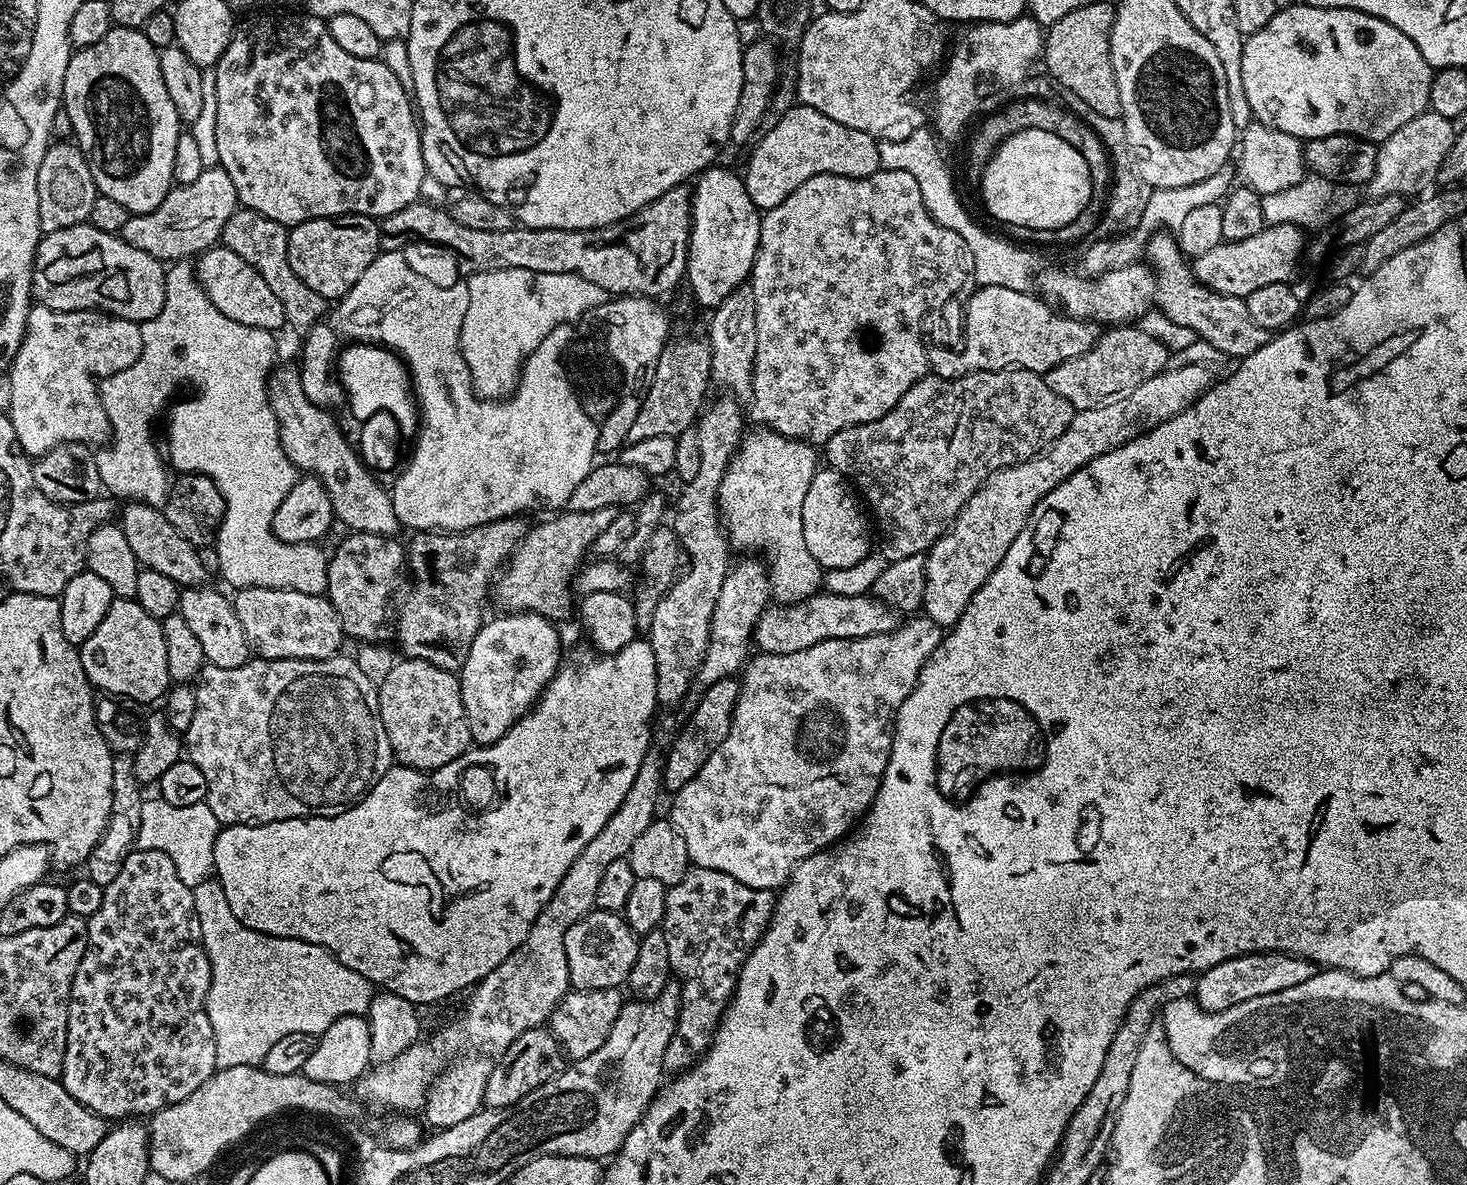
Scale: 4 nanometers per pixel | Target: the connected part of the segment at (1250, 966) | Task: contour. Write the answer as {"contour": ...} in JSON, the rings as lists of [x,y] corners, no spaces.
{"contour":[[[1260,952],[1235,956],[1210,967],[1197,977],[1194,999],[1207,1012],[1221,1012],[1230,1009],[1251,998],[1260,998],[1265,994],[1278,993],[1281,990],[1298,986],[1301,982],[1316,976],[1317,965],[1301,956],[1287,952]]]}

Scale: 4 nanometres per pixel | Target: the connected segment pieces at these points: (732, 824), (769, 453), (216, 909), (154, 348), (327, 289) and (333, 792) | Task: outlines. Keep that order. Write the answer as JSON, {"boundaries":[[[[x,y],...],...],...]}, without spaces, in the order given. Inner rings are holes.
{"boundaries":[[[[923,614],[913,615],[905,620],[908,620],[905,624],[903,621],[895,630],[886,634],[874,634],[857,640],[827,640],[818,642],[806,650],[798,650],[798,654],[766,652],[753,655],[747,661],[738,680],[740,693],[737,696],[737,704],[733,707],[730,732],[726,735],[726,740],[710,754],[710,758],[698,770],[698,774],[695,774],[686,786],[676,790],[671,797],[673,798],[672,813],[670,813],[672,825],[682,834],[682,838],[686,838],[688,859],[695,867],[730,874],[730,878],[751,888],[779,890],[784,887],[793,870],[802,861],[824,848],[832,847],[855,829],[861,817],[871,808],[880,789],[892,749],[892,732],[896,728],[896,712],[905,698],[914,690],[918,682],[918,674],[922,674],[922,666],[926,666],[930,654],[934,654],[934,650],[946,635],[945,629],[941,628],[938,622],[934,622]]],[[[771,430],[756,431],[760,432],[749,431],[741,439],[735,456],[728,463],[726,474],[718,486],[716,507],[720,514],[720,523],[728,534],[729,545],[740,554],[762,554],[772,587],[771,599],[780,606],[797,604],[816,595],[825,583],[825,569],[820,567],[814,554],[806,550],[806,538],[802,534],[802,502],[806,498],[806,490],[810,490],[814,474],[818,471],[818,452],[813,445],[803,440],[792,440]]],[[[215,878],[206,880],[201,885],[193,888],[192,897],[194,898],[194,914],[198,914],[200,941],[204,943],[206,958],[210,962],[210,990],[206,998],[206,1010],[210,1018],[210,1026],[214,1030],[217,1069],[229,1068],[230,1066],[246,1066],[247,1064],[259,1065],[264,1060],[267,1051],[270,1050],[270,1046],[274,1046],[274,1042],[286,1038],[286,1034],[310,1034],[319,1038],[338,1018],[343,1016],[364,1016],[367,1013],[374,995],[374,985],[366,978],[362,978],[362,974],[358,974],[358,970],[350,970],[350,966],[342,966],[342,962],[338,962],[338,958],[332,955],[327,948],[298,938],[271,936],[238,922],[238,918],[234,918],[234,910],[230,910],[230,901],[226,898],[226,890],[222,890],[219,880]]],[[[176,262],[171,265],[164,273],[164,281],[166,282],[166,298],[162,310],[154,318],[143,321],[140,324],[140,333],[142,334],[142,342],[144,349],[142,354],[133,362],[126,370],[116,372],[113,376],[103,377],[99,381],[100,385],[100,401],[108,415],[108,421],[112,423],[112,435],[110,443],[101,447],[100,452],[96,456],[95,475],[98,477],[101,485],[105,484],[109,488],[107,491],[113,497],[128,496],[129,501],[139,502],[141,504],[149,504],[151,508],[163,509],[164,501],[168,498],[168,489],[170,487],[170,476],[164,473],[164,456],[156,449],[156,419],[164,412],[164,407],[168,404],[168,460],[177,469],[177,473],[185,472],[201,472],[203,476],[209,476],[210,479],[218,486],[218,490],[224,499],[224,518],[226,521],[226,532],[228,528],[228,552],[226,550],[226,562],[224,562],[219,571],[221,577],[228,584],[233,584],[233,589],[241,588],[289,588],[290,590],[298,590],[302,594],[314,594],[315,596],[323,596],[327,593],[327,572],[329,553],[323,552],[320,546],[315,543],[310,544],[284,544],[274,534],[272,523],[274,522],[274,510],[278,510],[278,506],[282,506],[282,498],[286,498],[286,494],[290,494],[290,490],[297,482],[298,470],[290,462],[290,458],[286,458],[286,450],[282,450],[280,445],[280,431],[278,430],[278,422],[274,418],[274,410],[268,401],[268,378],[277,363],[276,360],[276,339],[273,333],[266,330],[258,330],[254,326],[242,326],[242,322],[234,322],[234,318],[226,318],[226,314],[222,314],[222,310],[218,310],[218,306],[214,306],[214,302],[210,302],[210,298],[202,290],[200,281],[196,279],[196,269],[191,263]]],[[[323,216],[288,228],[290,270],[329,302],[345,296],[381,251],[380,226],[370,216]]],[[[263,658],[249,659],[247,664],[238,666],[234,670],[226,670],[222,666],[205,663],[200,669],[196,689],[196,705],[194,719],[190,722],[190,730],[183,733],[182,740],[186,745],[186,756],[202,770],[206,777],[207,803],[214,812],[220,826],[230,824],[269,824],[282,822],[290,818],[303,816],[337,816],[346,808],[351,808],[376,781],[393,767],[394,757],[392,747],[386,738],[386,730],[380,724],[380,717],[374,711],[373,705],[364,701],[360,688],[348,676],[331,676],[328,672],[312,672],[318,668],[314,660],[266,660]]]]}

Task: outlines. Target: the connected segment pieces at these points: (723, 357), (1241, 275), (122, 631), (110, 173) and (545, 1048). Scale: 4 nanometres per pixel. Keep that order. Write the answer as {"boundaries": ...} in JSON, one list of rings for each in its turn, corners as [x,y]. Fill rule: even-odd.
{"boundaries":[[[[745,282],[735,288],[730,298],[723,300],[717,308],[711,309],[710,316],[712,321],[709,322],[708,328],[706,327],[706,335],[712,347],[712,380],[724,387],[721,389],[731,390],[736,394],[747,393],[752,387],[752,371],[756,357],[756,311],[751,283]]],[[[1270,224],[1254,234],[1254,238],[1242,238],[1242,242],[1224,240],[1211,247],[1206,254],[1191,261],[1192,273],[1218,294],[1245,297],[1267,284],[1289,283],[1305,252],[1306,232],[1299,224]]],[[[135,598],[113,599],[106,618],[98,622],[94,634],[79,645],[78,651],[89,684],[109,697],[148,704],[159,696],[161,699],[170,687],[164,625],[146,614]]],[[[114,26],[94,46],[86,46],[73,51],[68,57],[66,66],[66,78],[64,79],[64,94],[62,97],[62,107],[66,114],[70,114],[72,123],[72,136],[75,143],[79,144],[84,156],[88,159],[90,174],[96,183],[96,191],[99,195],[106,198],[114,198],[121,206],[126,206],[130,214],[139,214],[141,212],[152,212],[160,205],[162,198],[174,187],[172,171],[174,170],[174,146],[178,146],[178,138],[182,131],[182,125],[178,118],[178,110],[174,110],[174,102],[170,102],[170,94],[166,90],[166,82],[162,82],[162,70],[160,69],[160,54],[157,45],[152,45],[152,40],[139,28],[122,28]]],[[[544,1026],[518,1034],[518,1038],[514,1038],[514,1042],[510,1042],[510,1046],[497,1056],[500,1057],[492,1064],[490,1078],[486,1078],[484,1104],[489,1108],[505,1108],[526,1098],[526,1094],[530,1094],[540,1084],[551,1080],[566,1064],[566,1057],[560,1051],[560,1044]]]]}

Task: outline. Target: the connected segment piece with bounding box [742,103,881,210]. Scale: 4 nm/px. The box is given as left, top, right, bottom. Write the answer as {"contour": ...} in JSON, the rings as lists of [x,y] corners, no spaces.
{"contour":[[[802,103],[791,108],[778,126],[756,142],[752,149],[742,179],[746,194],[750,194],[750,202],[761,210],[778,206],[778,202],[790,198],[802,182],[818,174],[866,178],[881,171],[880,145],[876,137],[842,126],[834,122],[834,118],[826,118],[826,114]]]}

